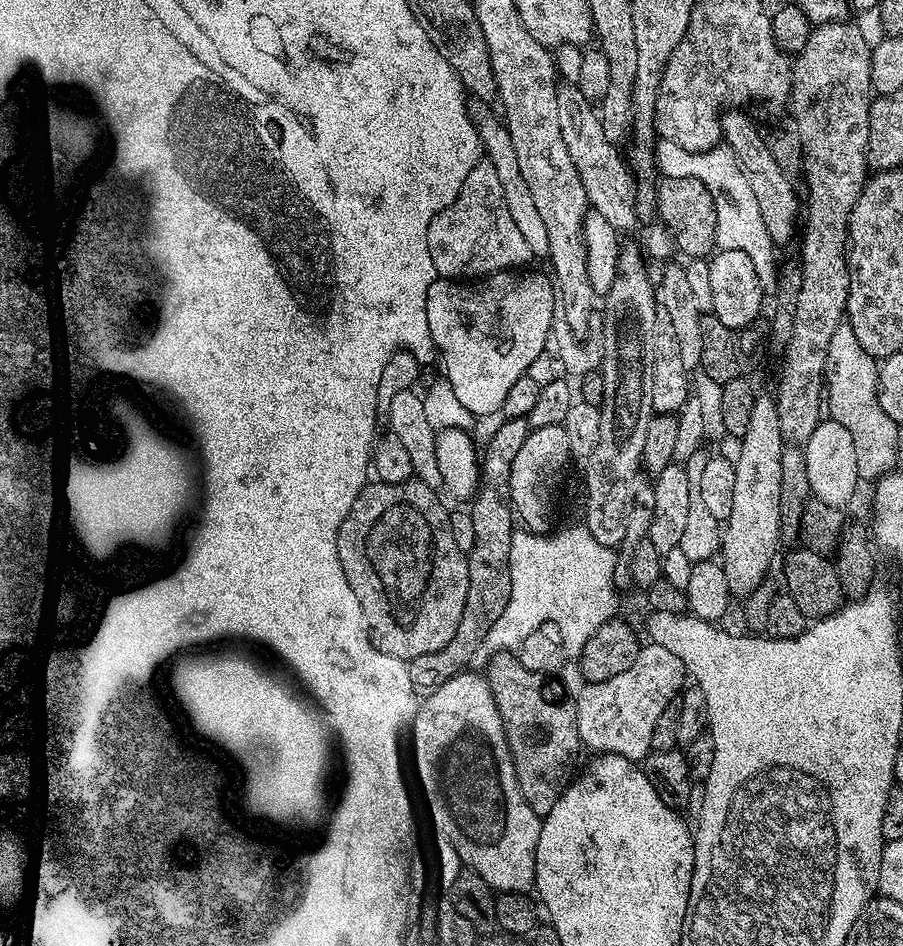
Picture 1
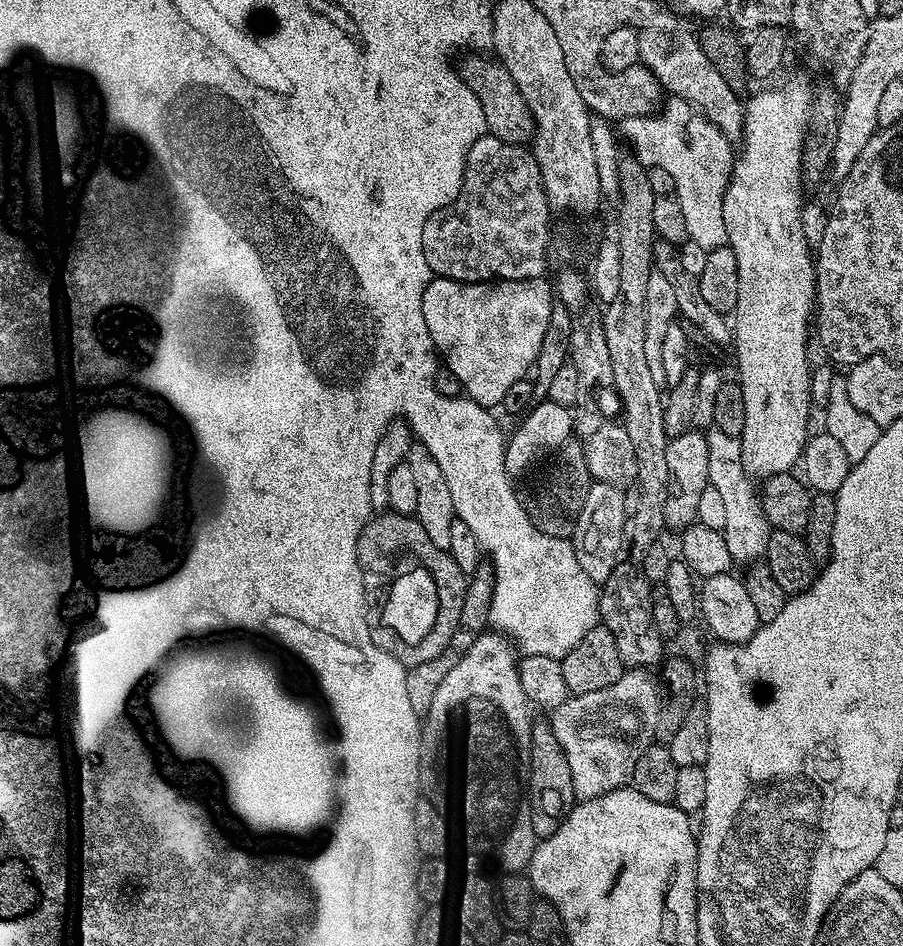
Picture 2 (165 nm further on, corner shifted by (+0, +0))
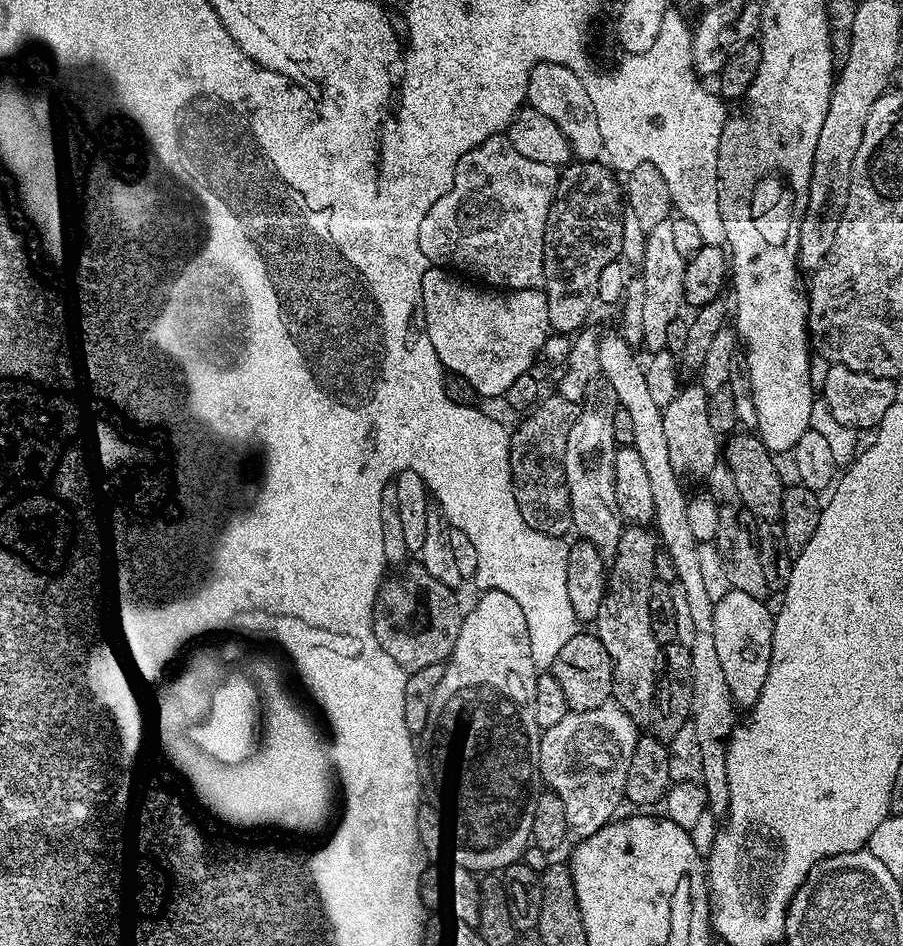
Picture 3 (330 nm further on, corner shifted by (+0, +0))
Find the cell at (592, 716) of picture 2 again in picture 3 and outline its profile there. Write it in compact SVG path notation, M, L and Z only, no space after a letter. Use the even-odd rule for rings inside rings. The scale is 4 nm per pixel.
M609 702L594 710L570 710L562 722L543 729L541 736L538 772L562 800L569 833L583 838L596 832L617 815L616 807L625 803L626 770L634 758L638 726L616 703Z

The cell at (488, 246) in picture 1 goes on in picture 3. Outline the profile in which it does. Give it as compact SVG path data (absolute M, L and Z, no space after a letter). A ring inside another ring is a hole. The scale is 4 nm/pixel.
M503 135L492 136L474 146L458 158L450 190L442 194L430 210L426 210L422 226L418 226L421 257L429 265L451 270L492 290L517 292L543 289L543 238L546 235L547 214L554 202L557 177L557 168L518 154L518 150L514 150L512 143Z

